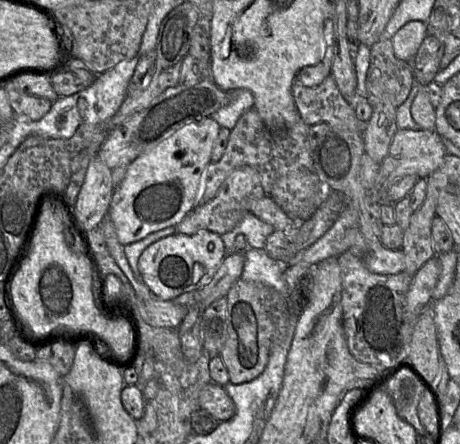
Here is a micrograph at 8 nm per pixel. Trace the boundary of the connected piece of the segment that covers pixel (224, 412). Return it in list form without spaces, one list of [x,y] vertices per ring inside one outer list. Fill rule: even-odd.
[[[216,383],[205,385],[198,397],[199,408],[207,411],[215,419],[227,421],[236,413],[236,406],[223,386]]]

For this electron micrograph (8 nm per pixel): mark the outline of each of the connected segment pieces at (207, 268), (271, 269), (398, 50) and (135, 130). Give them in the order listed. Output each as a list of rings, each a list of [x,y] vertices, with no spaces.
[[[200,230],[194,234],[175,234],[164,237],[147,247],[141,254],[137,268],[137,278],[161,300],[195,291],[206,285],[226,256],[226,247],[220,234]]]
[[[246,249],[244,251],[244,256],[245,265],[241,279],[245,281],[259,282],[274,288],[286,298],[287,307],[287,289],[283,276],[283,266],[279,263],[279,261],[270,257],[264,249]]]
[[[425,22],[406,23],[391,39],[396,56],[406,63],[411,61],[427,36]]]
[[[201,79],[192,86],[178,84],[167,88],[149,105],[130,115],[111,130],[101,144],[97,157],[110,170],[114,189],[123,181],[128,166],[137,157],[158,145],[184,125],[211,117],[214,112],[230,102],[232,92],[220,89],[211,79]]]

